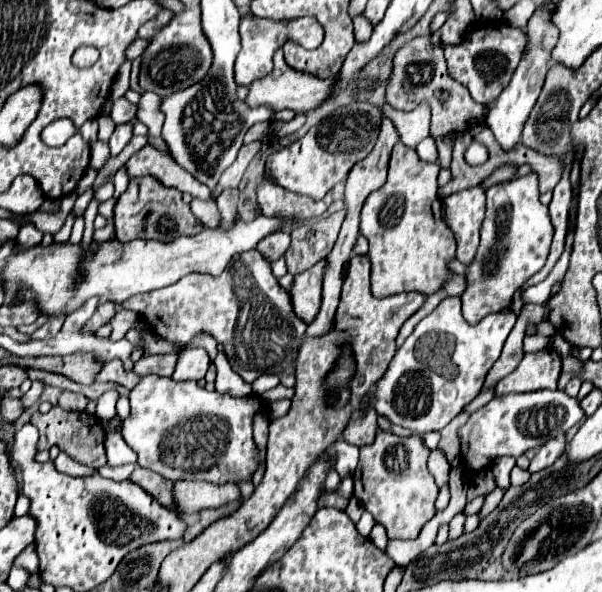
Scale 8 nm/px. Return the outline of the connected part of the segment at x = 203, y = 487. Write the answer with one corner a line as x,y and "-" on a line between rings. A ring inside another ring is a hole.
174,482
174,498
178,512
196,512
218,508
240,498
238,486
214,486
208,482

